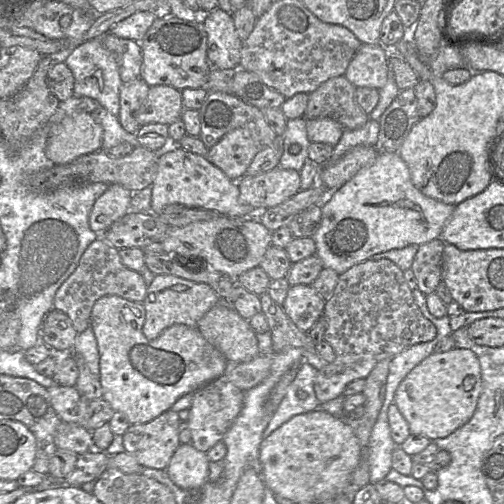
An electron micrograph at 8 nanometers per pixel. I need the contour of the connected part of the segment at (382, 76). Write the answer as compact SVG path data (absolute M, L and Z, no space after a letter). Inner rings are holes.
M362 44L344 77L355 87L381 89L388 79L389 50L381 44Z

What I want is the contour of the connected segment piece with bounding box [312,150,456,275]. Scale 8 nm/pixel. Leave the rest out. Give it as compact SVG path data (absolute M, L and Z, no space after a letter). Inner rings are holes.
M380 150L372 164L360 169L350 181L329 193L319 205L322 219L319 228L312 236L316 243L315 255L322 260L324 268L331 268L339 275L375 254L408 245L421 245L440 238L456 206L423 194L414 186L408 166L399 153L385 150Z

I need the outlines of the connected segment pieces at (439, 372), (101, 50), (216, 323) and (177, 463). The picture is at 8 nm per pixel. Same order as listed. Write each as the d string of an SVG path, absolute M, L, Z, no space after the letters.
M454 347L447 352L432 353L414 367L399 384L393 403L408 422L411 434L433 441L449 436L472 418L481 392L477 356L469 349Z
M94 38L74 47L64 63L74 77L73 96L86 96L97 100L108 112L118 116L119 91L123 84L114 54L104 47L99 38Z
M217 304L198 321L197 330L228 361L248 362L259 354L256 332L234 308Z
M180 443L168 463L166 472L176 486L192 490L209 481L209 462L205 452L197 450L191 443Z

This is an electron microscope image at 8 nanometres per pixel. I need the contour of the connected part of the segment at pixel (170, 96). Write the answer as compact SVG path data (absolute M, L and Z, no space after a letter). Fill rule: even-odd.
M168 85L150 86L148 94L134 113L140 126L150 123L170 125L181 119L184 110L181 91Z

